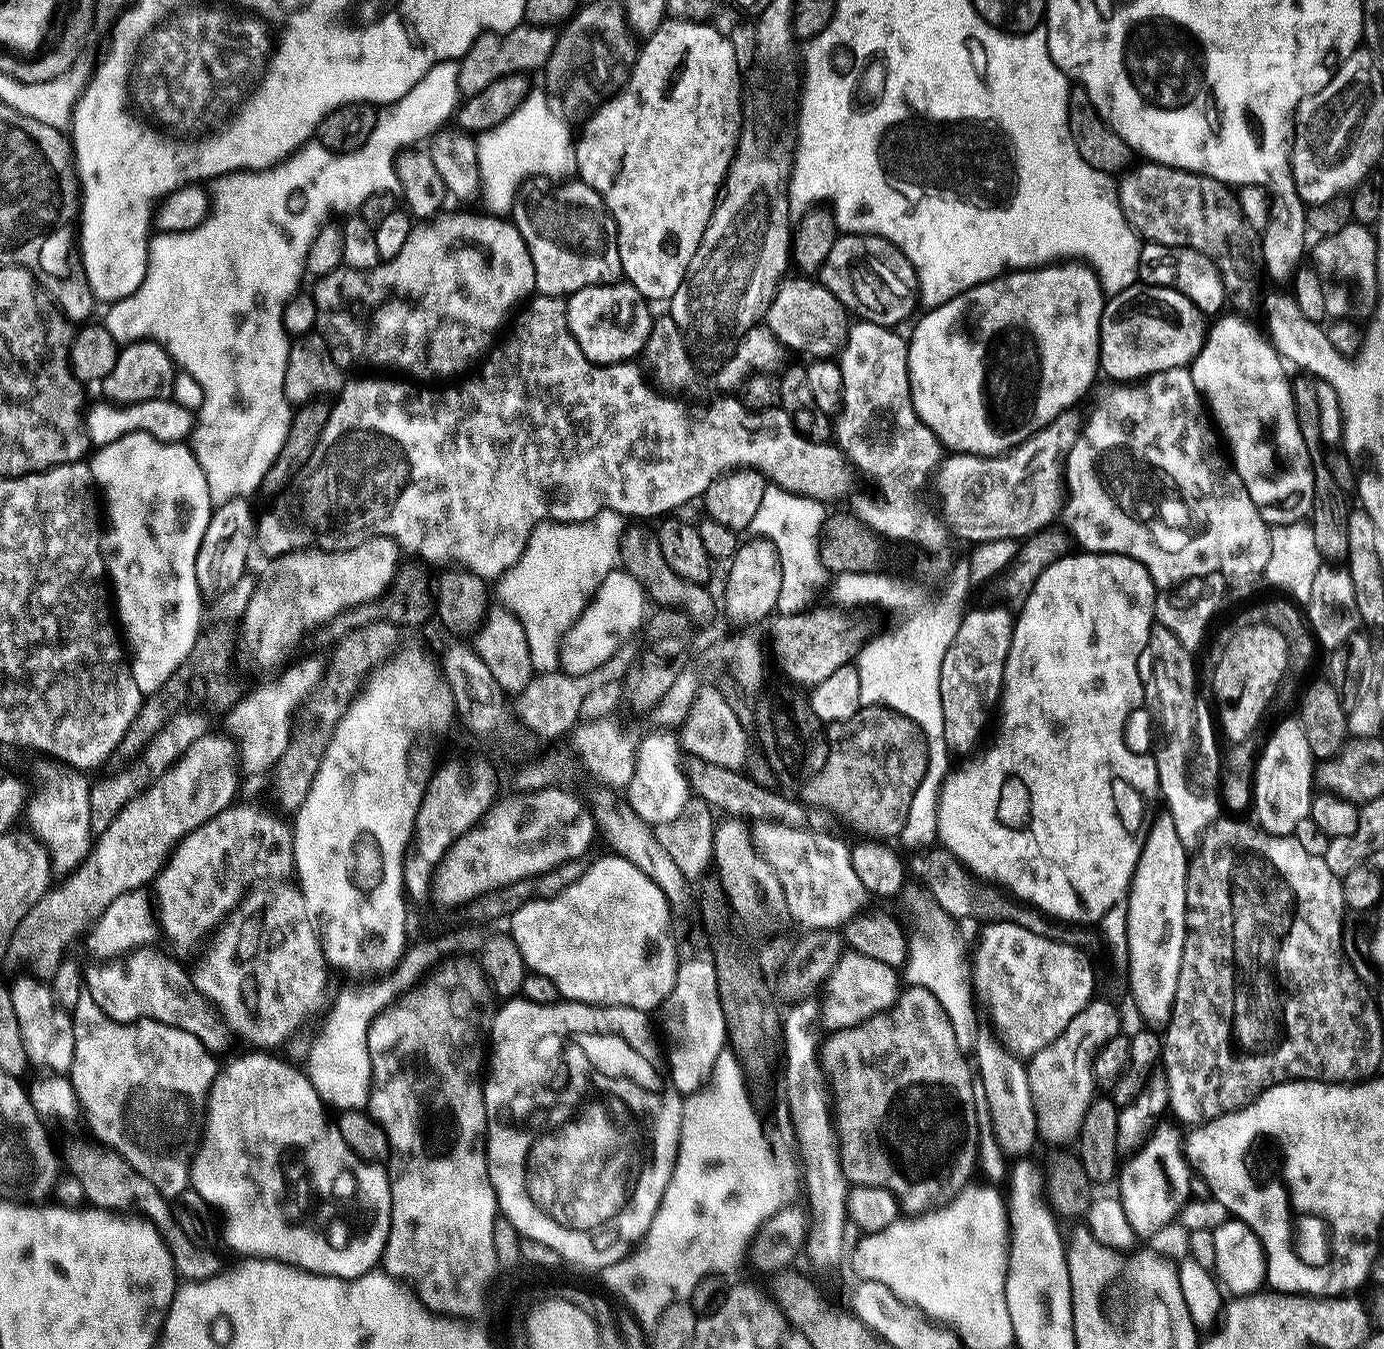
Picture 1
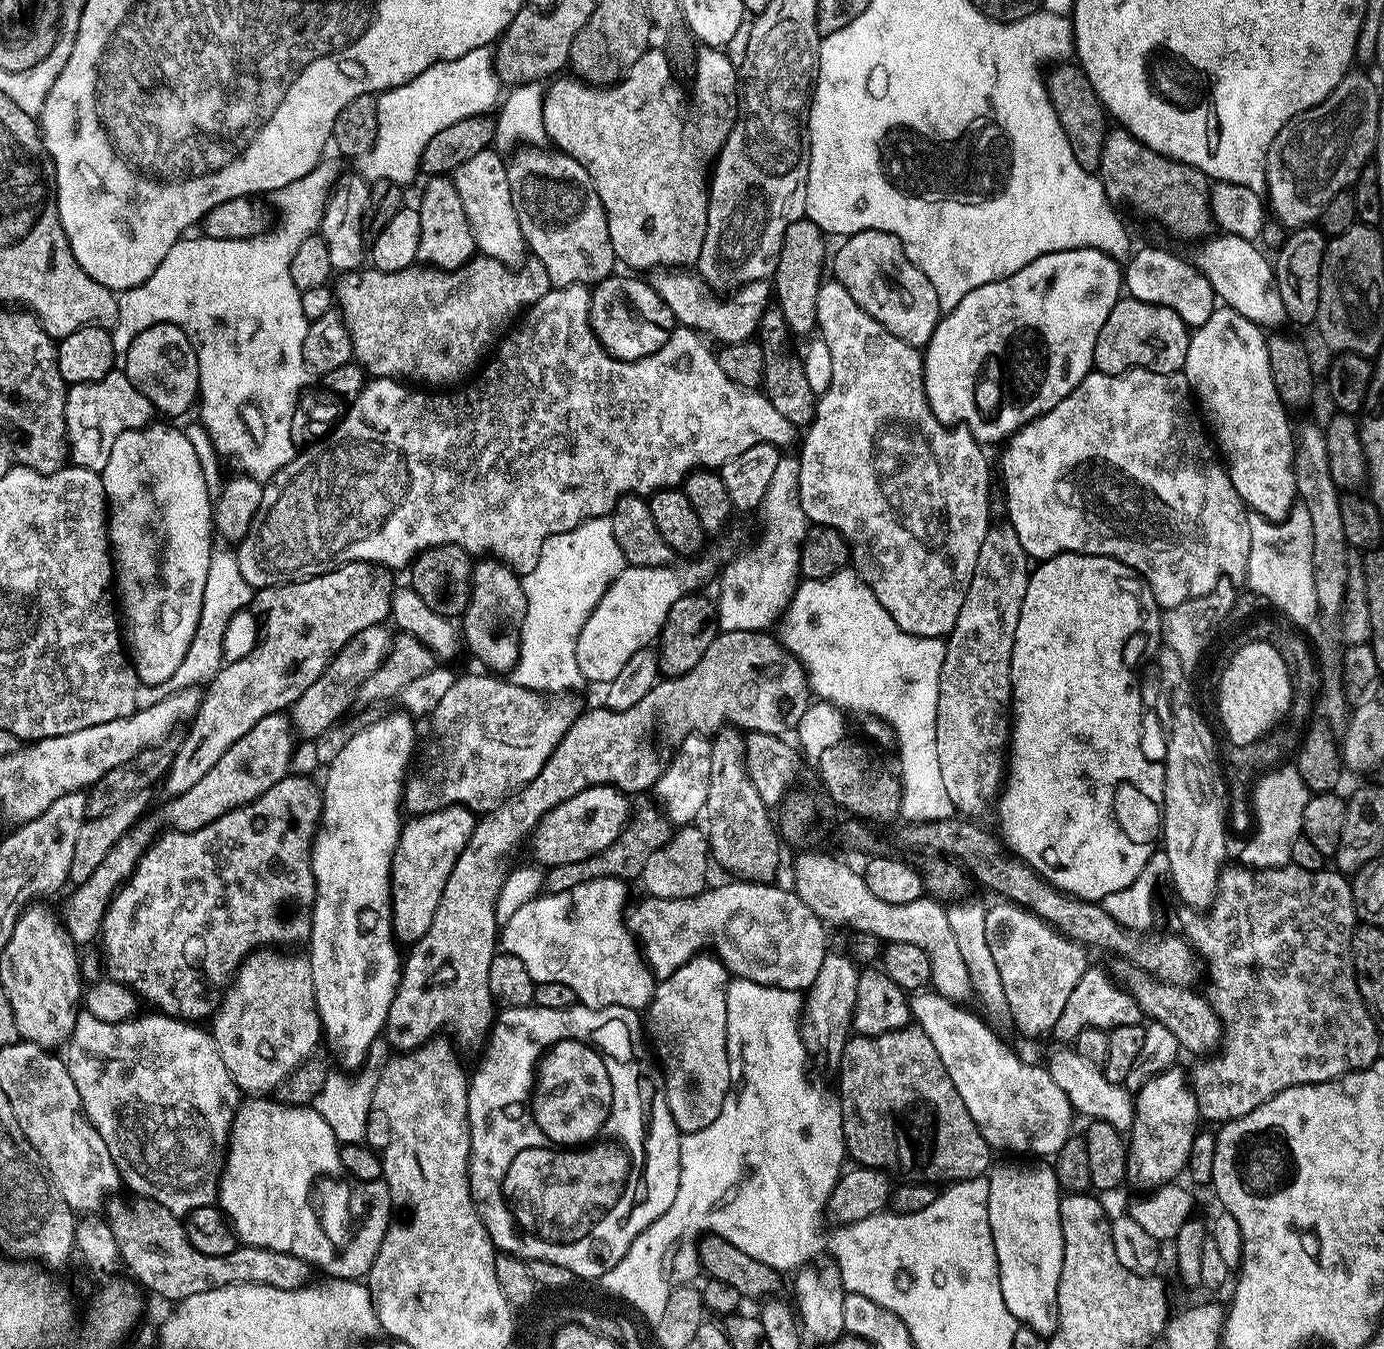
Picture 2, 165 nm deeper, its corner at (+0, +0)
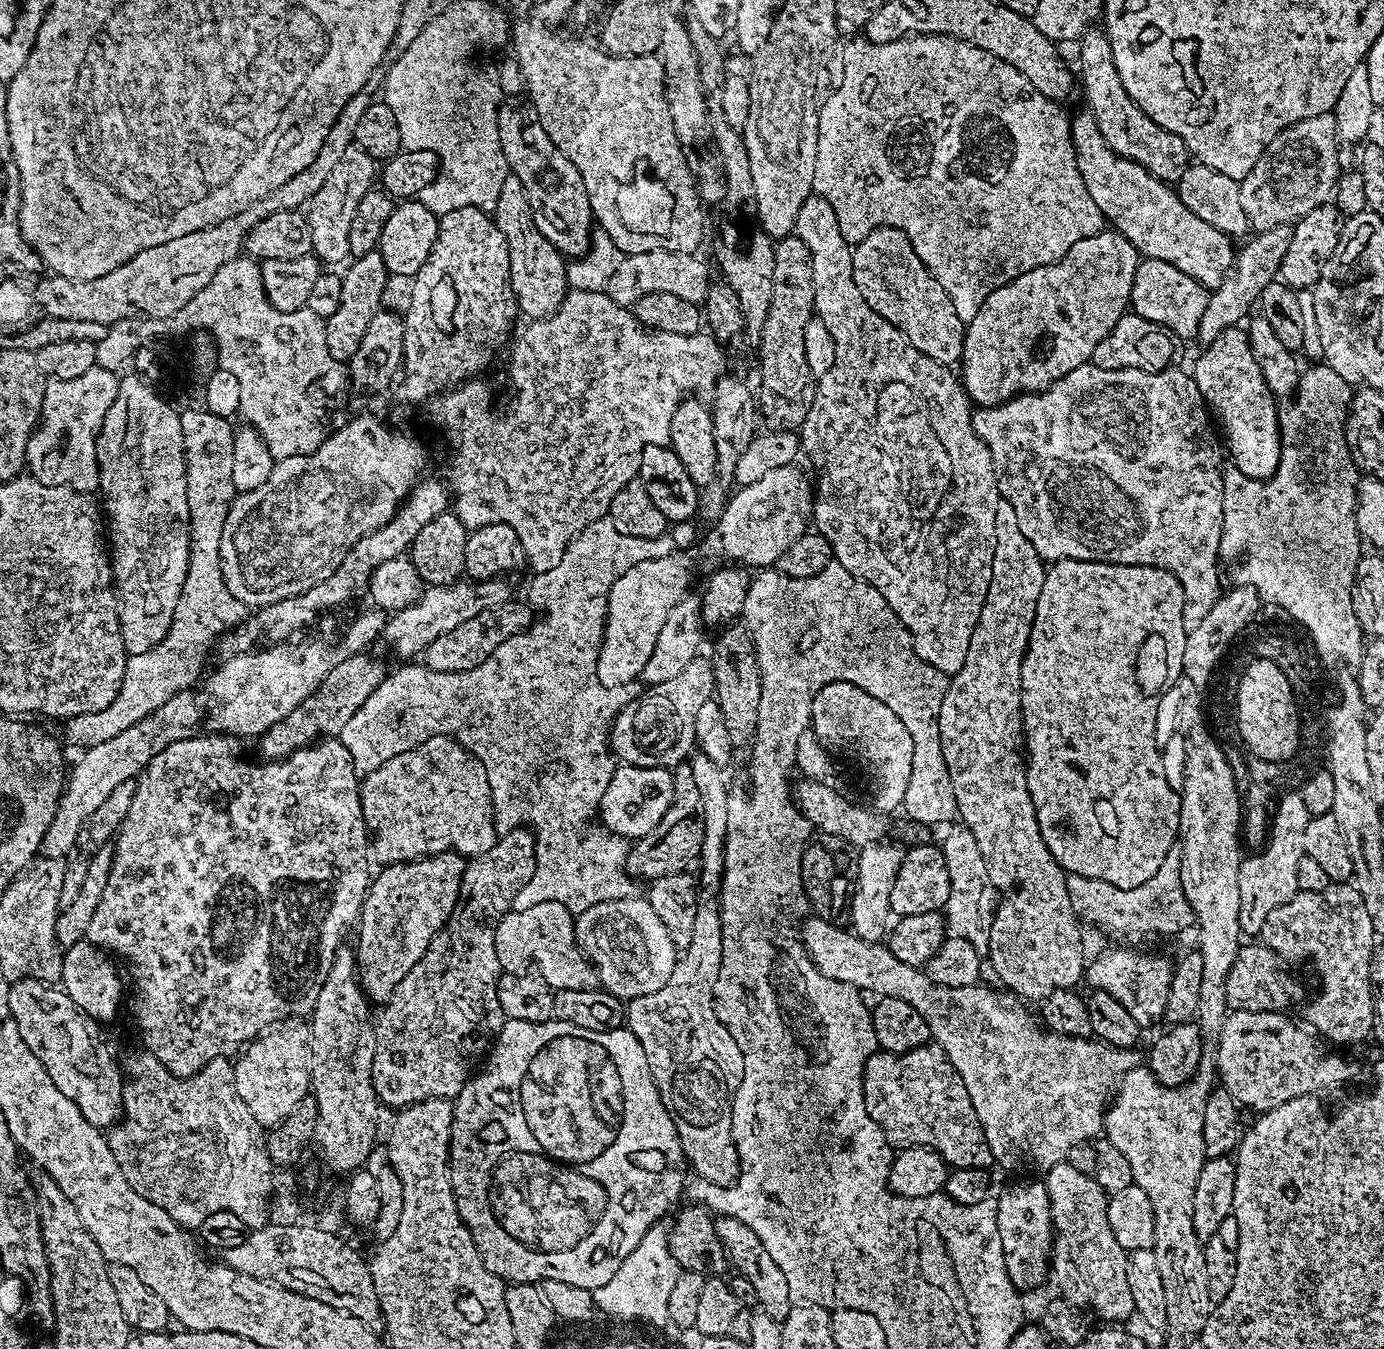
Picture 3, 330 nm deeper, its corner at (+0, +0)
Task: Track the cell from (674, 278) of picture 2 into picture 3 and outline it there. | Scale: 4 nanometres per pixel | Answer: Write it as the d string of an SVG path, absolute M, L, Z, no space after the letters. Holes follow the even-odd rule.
M665 248L625 255L618 270L614 270L614 278L610 278L607 294L614 298L614 302L625 306L634 306L642 298L646 298L646 294L655 292L675 294L678 298L686 298L686 302L691 304L703 305L708 299L710 277L707 266L698 257L691 252L671 252Z

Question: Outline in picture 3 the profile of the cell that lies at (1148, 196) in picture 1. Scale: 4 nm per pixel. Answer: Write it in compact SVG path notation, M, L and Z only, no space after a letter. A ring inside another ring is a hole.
M1091 26L1085 30L1078 41L1080 47L1080 72L1078 68L1078 84L1084 87L1084 100L1087 111L1094 114L1098 122L1098 130L1102 138L1106 138L1109 148L1124 158L1138 162L1150 174L1165 182L1175 182L1182 178L1188 169L1190 153L1186 142L1178 138L1178 134L1170 134L1154 118L1150 118L1136 105L1134 98L1126 94L1126 86L1122 86L1122 78L1118 78L1118 66L1114 66L1114 54L1110 50L1110 42L1103 27Z

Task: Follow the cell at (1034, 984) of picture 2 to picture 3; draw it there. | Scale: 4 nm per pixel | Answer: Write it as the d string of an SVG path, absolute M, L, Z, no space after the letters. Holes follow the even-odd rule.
M1003 498L999 499L996 504L994 530L996 531L996 545L994 546L994 566L992 567L992 577L990 578L990 590L986 594L986 602L982 606L982 614L978 618L978 626L974 626L974 638L970 638L970 650L966 654L966 662L962 662L962 670L958 670L950 677L948 689L942 698L940 717L938 718L938 733L941 735L942 758L946 762L946 770L950 774L950 786L954 786L957 817L968 827L970 834L974 834L974 839L978 842L978 850L982 850L982 858L986 858L986 870L990 870L990 882L998 886L998 903L994 913L994 922L990 926L990 942L986 949L987 959L988 956L992 959L992 968L996 971L997 978L1014 995L1025 996L1028 1000L1039 1002L1045 996L1054 994L1054 990L1062 990L1063 988L1075 989L1077 987L1076 983L1079 980L1081 983L1082 977L1086 972L1086 955L1084 956L1084 944L1080 941L1081 921L1078 919L1078 913L1072 909L1070 880L1067 875L1064 877L1064 872L1066 872L1065 865L1059 864L1054 858L1054 854L1050 854L1045 829L1041 825L1038 810L1030 798L1030 790L1028 789L1024 715L1022 714L1020 688L1022 686L1022 664L1032 639L1032 623L1036 613L1038 594L1042 594L1042 582L1044 581L1046 564L1034 550L1030 538L1026 538L1026 534L1022 534L1022 530L1018 526L1018 514L1014 514L1014 506L1010 506L1010 502L1006 502Z

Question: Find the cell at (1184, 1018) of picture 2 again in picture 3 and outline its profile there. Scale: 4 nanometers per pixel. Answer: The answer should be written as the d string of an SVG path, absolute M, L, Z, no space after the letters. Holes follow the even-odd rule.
M1229 1011L1222 1022L1220 1045L1214 1049L1219 1083L1238 1105L1253 1108L1256 1114L1299 1096L1324 1094L1327 1088L1346 1083L1356 1072L1346 1057L1336 1053L1339 1051L1323 1052L1315 1031L1286 1017L1284 1012Z

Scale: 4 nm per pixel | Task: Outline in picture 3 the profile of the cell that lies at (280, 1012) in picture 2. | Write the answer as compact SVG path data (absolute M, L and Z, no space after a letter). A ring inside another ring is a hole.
M288 1022L283 1026L273 1026L261 1032L243 1049L244 1057L240 1061L235 1061L238 1095L241 1096L242 1102L246 1102L246 1106L250 1106L250 1114L254 1114L256 1121L265 1130L271 1130L276 1124L281 1124L286 1114L290 1114L290 1110L294 1110L294 1106L298 1106L298 1102L302 1102L302 1098L309 1095L311 1043L312 1034L307 1023Z

